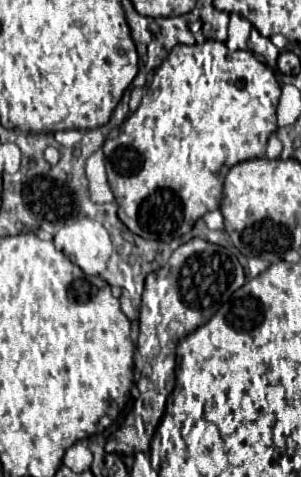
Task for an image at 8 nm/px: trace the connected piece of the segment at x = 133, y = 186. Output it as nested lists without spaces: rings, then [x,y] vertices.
[[[220,41],[195,43],[191,47],[175,45],[155,71],[141,105],[123,123],[119,137],[107,139],[103,145],[107,177],[123,225],[143,239],[173,241],[187,235],[205,213],[219,209],[223,181],[231,169],[227,161],[231,147],[233,151],[249,151],[249,159],[265,157],[267,139],[277,131],[275,109],[279,95],[281,87],[273,71],[251,51],[229,51]]]

